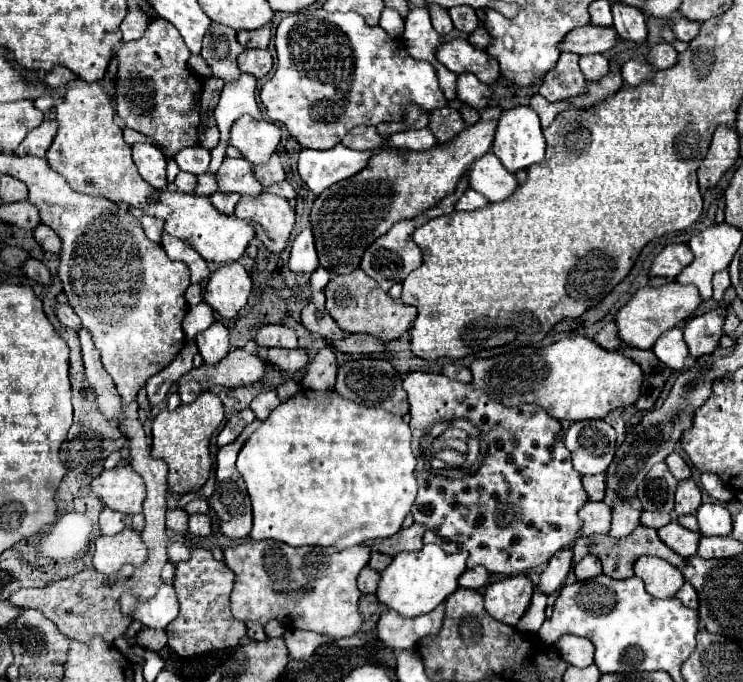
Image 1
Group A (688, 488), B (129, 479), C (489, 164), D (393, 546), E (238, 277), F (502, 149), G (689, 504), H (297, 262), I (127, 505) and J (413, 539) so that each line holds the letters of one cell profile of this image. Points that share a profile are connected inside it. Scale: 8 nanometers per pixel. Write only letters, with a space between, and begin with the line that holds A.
A G
B I
C
D J
E
F
H

